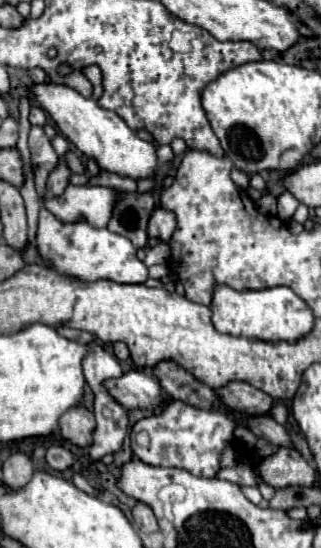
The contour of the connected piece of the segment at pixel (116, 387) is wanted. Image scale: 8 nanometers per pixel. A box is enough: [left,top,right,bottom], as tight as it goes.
[103,370,161,408]

